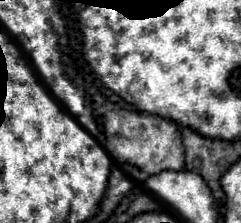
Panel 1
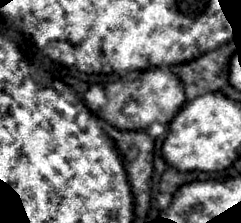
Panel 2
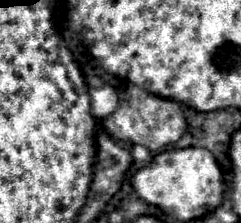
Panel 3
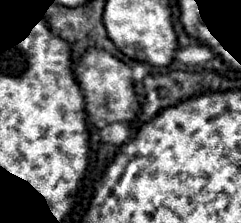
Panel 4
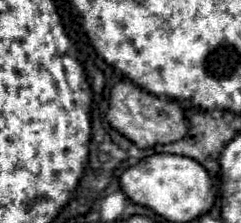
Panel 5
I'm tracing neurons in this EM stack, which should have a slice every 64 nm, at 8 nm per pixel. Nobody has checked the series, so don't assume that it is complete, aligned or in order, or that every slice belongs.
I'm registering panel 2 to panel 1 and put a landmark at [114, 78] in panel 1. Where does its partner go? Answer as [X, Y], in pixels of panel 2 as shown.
[84, 64]

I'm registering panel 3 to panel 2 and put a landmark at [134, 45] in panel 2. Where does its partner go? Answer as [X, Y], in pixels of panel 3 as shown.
[158, 70]

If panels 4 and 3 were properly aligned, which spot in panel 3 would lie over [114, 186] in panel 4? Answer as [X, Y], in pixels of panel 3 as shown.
[64, 66]

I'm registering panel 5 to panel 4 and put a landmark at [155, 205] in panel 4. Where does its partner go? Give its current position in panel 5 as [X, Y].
[19, 80]

